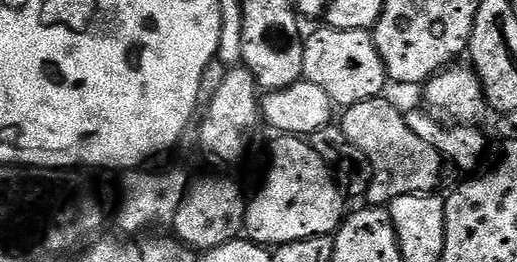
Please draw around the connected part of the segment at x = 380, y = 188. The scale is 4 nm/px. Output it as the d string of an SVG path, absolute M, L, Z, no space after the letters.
M385 97L359 101L359 105L351 105L344 108L342 119L339 119L339 125L343 133L352 141L353 146L357 148L358 156L362 160L369 162L369 199L368 202L373 205L388 205L394 199L404 195L428 195L438 190L437 186L441 183L441 163L443 156L440 155L434 147L427 145L423 137L415 137L411 133L411 128L407 126L407 121L402 108L392 107L385 100Z

